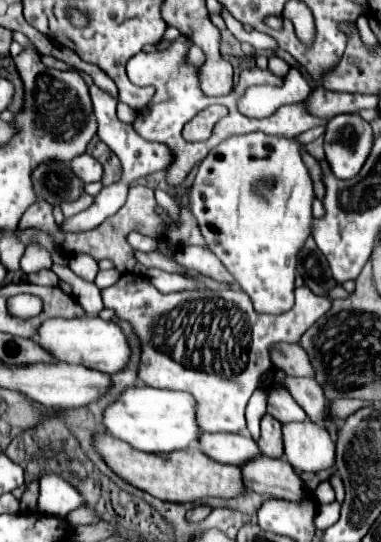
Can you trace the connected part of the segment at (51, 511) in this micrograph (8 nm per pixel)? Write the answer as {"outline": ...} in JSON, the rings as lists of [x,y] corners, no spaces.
{"outline":[[[44,475],[40,479],[40,499],[38,511],[42,515],[66,519],[66,515],[84,505],[80,493],[58,475]]]}

